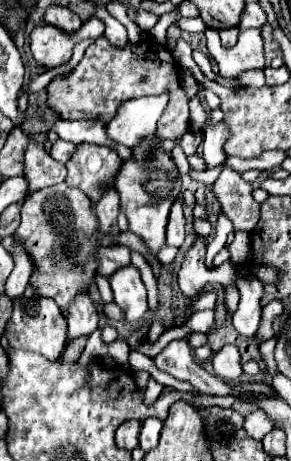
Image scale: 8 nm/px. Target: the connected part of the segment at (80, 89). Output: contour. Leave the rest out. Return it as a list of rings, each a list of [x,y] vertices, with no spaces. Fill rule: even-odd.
[[[100,35],[84,53],[82,61],[66,77],[54,77],[48,83],[48,107],[54,109],[62,119],[90,119],[110,123],[116,117],[122,101],[136,99],[142,95],[168,93],[170,101],[158,121],[156,135],[162,139],[180,139],[190,131],[186,91],[180,85],[180,67],[172,53],[156,45],[156,53],[144,53],[140,43],[128,41],[124,47],[112,45],[106,35]]]

